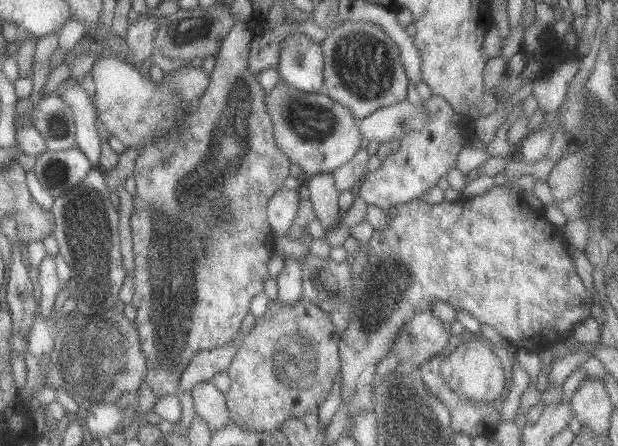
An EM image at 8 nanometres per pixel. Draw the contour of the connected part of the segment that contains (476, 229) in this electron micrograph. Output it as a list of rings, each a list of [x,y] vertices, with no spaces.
[[[493,185],[486,193],[474,198],[462,198],[455,202],[442,201],[441,204],[427,204],[423,198],[411,200],[402,205],[395,205],[388,209],[388,222],[384,232],[374,231],[372,237],[364,245],[366,263],[364,264],[361,278],[351,280],[350,294],[347,298],[346,308],[343,311],[346,320],[346,328],[339,334],[337,353],[339,356],[339,399],[345,404],[347,410],[347,428],[353,424],[359,412],[372,409],[374,368],[391,350],[391,344],[398,336],[401,328],[417,312],[432,311],[430,304],[434,301],[450,304],[455,311],[466,312],[477,320],[481,326],[490,326],[497,332],[497,336],[506,340],[515,348],[525,348],[529,352],[540,354],[547,349],[552,350],[556,342],[563,342],[570,336],[573,325],[590,318],[591,298],[588,298],[588,291],[585,290],[582,279],[572,265],[572,259],[566,251],[567,242],[563,239],[563,231],[554,228],[552,224],[543,217],[542,211],[527,205],[520,194],[513,193],[504,186]]]

